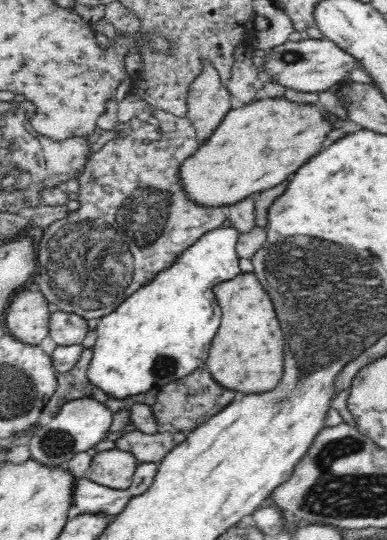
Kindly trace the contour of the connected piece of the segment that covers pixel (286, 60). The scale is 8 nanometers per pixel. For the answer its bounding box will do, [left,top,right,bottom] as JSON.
[260,37,363,93]

